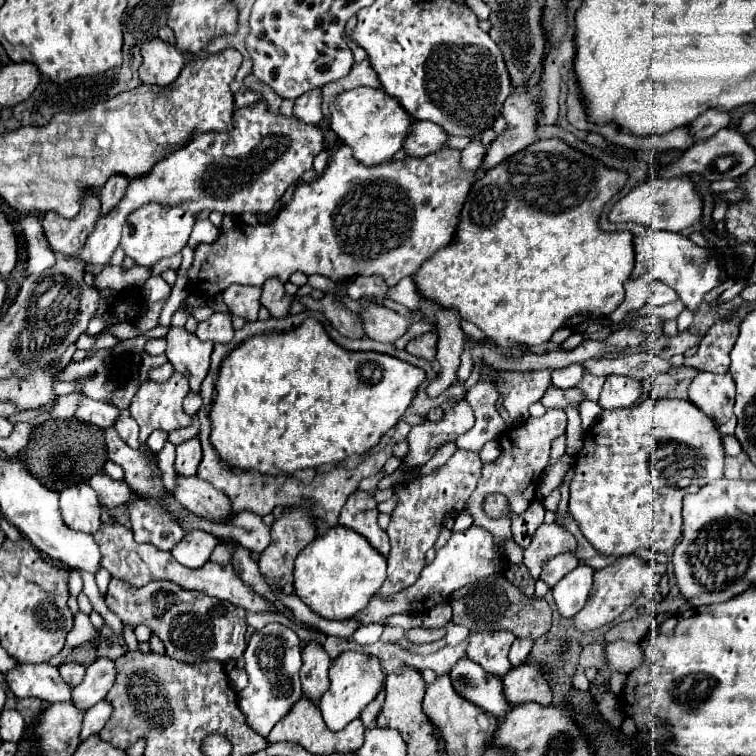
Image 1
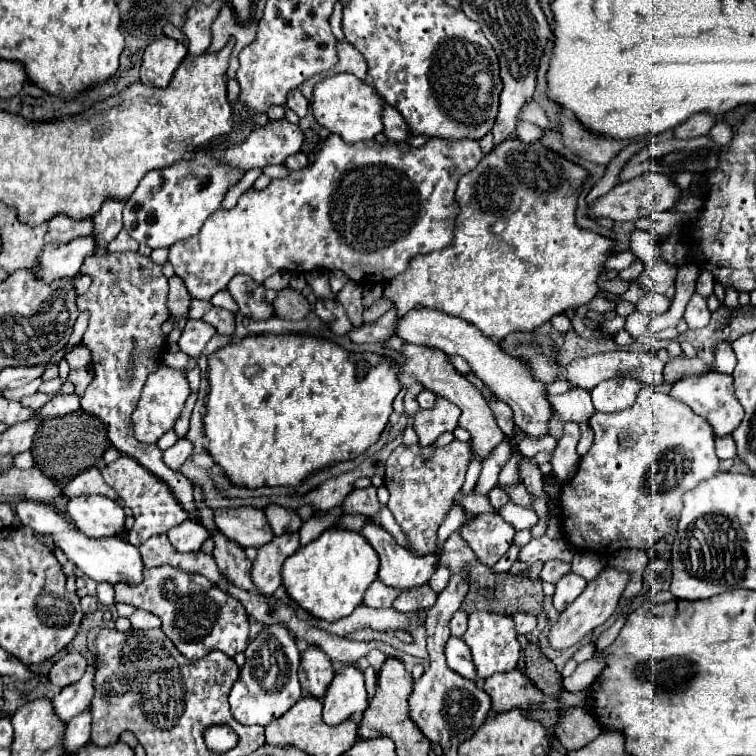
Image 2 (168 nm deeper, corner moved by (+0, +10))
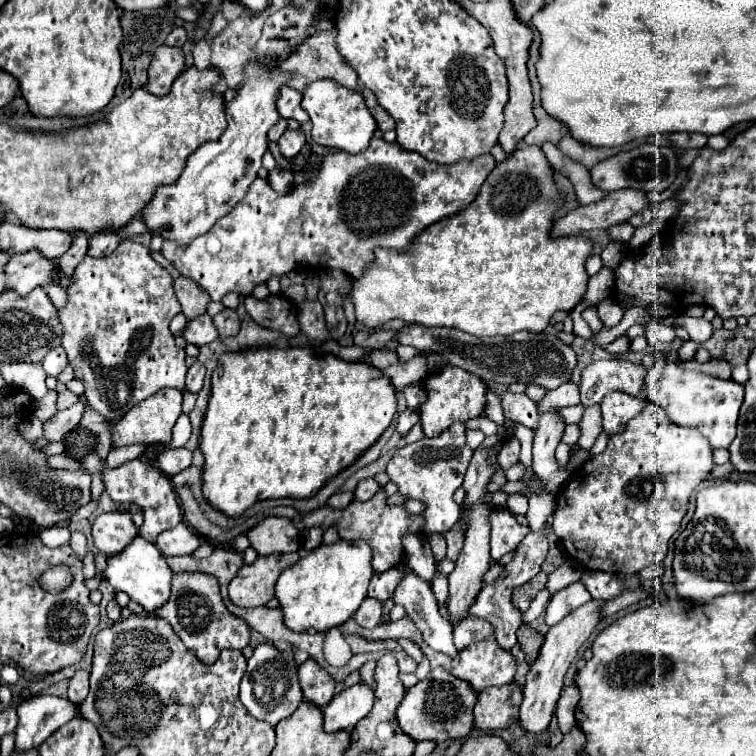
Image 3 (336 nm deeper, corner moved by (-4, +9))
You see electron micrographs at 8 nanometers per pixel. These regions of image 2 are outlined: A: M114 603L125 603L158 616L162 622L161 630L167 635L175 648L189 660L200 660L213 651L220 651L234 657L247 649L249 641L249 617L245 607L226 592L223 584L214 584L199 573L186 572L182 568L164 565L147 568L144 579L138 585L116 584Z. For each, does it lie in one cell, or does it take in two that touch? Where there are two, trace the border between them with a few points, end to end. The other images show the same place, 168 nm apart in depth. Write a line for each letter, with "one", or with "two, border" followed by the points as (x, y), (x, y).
A: one

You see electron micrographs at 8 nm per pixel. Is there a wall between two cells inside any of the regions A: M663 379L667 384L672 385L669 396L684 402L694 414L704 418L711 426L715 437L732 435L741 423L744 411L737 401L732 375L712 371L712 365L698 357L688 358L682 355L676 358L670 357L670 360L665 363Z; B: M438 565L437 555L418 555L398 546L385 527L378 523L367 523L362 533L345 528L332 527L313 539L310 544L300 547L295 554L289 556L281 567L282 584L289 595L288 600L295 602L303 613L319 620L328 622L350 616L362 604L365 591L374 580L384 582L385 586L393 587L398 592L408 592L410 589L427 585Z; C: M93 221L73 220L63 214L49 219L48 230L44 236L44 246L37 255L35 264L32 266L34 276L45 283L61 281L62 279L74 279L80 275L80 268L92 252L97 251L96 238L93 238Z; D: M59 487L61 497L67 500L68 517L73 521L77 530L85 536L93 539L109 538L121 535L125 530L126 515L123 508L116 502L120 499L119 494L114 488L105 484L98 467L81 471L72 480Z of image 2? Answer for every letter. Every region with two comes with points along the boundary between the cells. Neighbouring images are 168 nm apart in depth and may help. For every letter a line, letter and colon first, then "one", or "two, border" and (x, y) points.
A: two, border (711, 371), (683, 375), (672, 385)
B: two, border (362, 533), (378, 558), (377, 579)
C: two, border (91, 235), (74, 237), (67, 243), (44, 243)
D: two, border (67, 500), (76, 495), (100, 494), (115, 501)

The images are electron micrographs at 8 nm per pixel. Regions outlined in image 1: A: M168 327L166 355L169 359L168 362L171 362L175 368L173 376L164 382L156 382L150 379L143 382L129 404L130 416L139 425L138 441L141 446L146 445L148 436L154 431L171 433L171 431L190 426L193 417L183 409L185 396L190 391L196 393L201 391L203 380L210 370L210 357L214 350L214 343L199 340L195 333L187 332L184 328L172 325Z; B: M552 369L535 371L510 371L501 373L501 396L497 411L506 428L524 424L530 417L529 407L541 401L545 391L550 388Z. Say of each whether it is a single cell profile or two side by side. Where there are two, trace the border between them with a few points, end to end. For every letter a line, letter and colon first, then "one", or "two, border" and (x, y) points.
A: two, border (175, 371), (178, 370), (186, 376), (190, 390)
B: one

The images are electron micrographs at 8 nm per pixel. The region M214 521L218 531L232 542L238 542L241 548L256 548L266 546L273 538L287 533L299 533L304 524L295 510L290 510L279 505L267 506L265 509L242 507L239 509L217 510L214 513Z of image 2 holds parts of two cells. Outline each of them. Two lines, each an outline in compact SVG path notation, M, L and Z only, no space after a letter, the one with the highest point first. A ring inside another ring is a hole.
M272 505L265 507L264 512L276 537L287 533L299 533L301 525L304 524L293 509Z
M224 509L215 511L214 516L218 531L223 532L232 542L240 543L243 549L261 549L276 538L264 509Z

